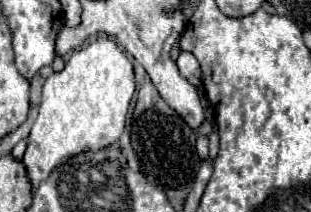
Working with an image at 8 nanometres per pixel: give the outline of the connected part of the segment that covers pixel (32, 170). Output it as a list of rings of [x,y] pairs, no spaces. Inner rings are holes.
[[[98,38],[86,48],[70,54],[64,70],[54,72],[44,82],[40,114],[28,136],[22,162],[28,168],[32,190],[70,156],[84,150],[100,150],[114,144],[126,126],[126,114],[136,92],[132,64],[112,38]]]

